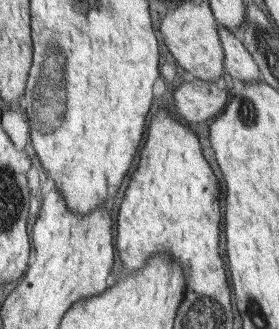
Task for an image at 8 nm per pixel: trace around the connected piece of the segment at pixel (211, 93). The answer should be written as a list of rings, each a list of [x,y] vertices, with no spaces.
[[[192,77],[183,80],[175,90],[174,106],[184,120],[195,124],[222,112],[228,100],[228,92],[218,88],[218,82]]]

